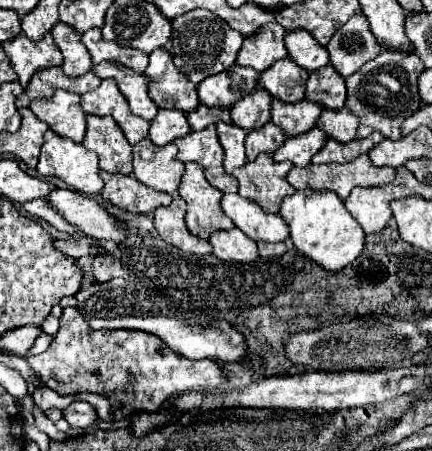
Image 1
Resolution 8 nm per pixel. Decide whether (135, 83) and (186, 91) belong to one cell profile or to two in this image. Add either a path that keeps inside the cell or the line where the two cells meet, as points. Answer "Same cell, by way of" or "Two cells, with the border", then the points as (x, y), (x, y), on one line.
Two cells, with the border (144, 73), (148, 77), (149, 81), (148, 90), (150, 98), (158, 105), (159, 109)

